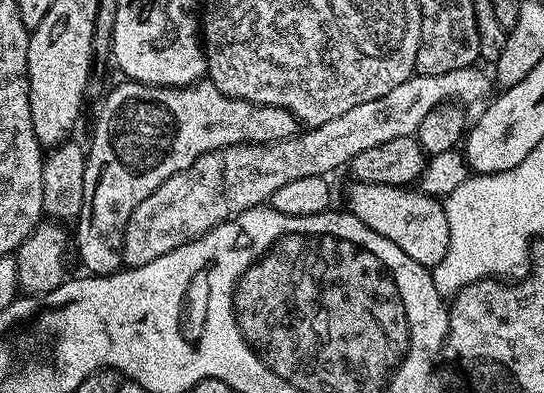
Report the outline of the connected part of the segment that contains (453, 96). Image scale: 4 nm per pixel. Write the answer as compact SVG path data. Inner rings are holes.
M476 65L467 68L459 68L455 72L443 72L439 76L427 76L426 74L414 73L412 78L403 80L403 84L391 88L391 92L387 92L383 96L379 96L375 100L367 100L367 104L355 104L355 108L351 108L351 112L343 112L343 116L335 116L335 120L327 120L327 124L322 126L314 126L306 129L304 132L298 133L292 138L285 138L281 142L267 142L264 144L242 144L239 146L225 146L221 150L212 150L203 156L199 156L195 160L195 164L191 164L191 168L187 168L183 172L179 172L175 176L171 176L159 188L155 188L155 192L151 192L151 196L147 196L147 200L143 200L136 208L135 212L131 212L131 216L125 225L123 232L123 240L121 241L121 261L126 267L136 268L143 264L151 264L151 260L159 260L159 256L163 256L167 252L171 252L175 248L179 248L184 242L192 242L194 238L198 238L201 234L206 234L211 228L215 228L220 222L227 221L237 214L242 214L244 210L249 210L252 206L260 206L268 203L273 192L278 191L285 184L290 184L293 180L299 180L305 176L329 176L332 170L348 167L349 161L355 156L359 156L359 152L364 152L367 148L375 148L375 144L384 144L386 140L397 140L399 136L407 136L408 138L416 135L419 124L423 124L423 120L427 116L427 112L431 112L436 106L444 106L446 104L466 104L465 102L481 102L485 97L488 99L489 82L491 86L491 78L484 74L483 71L477 70Z

